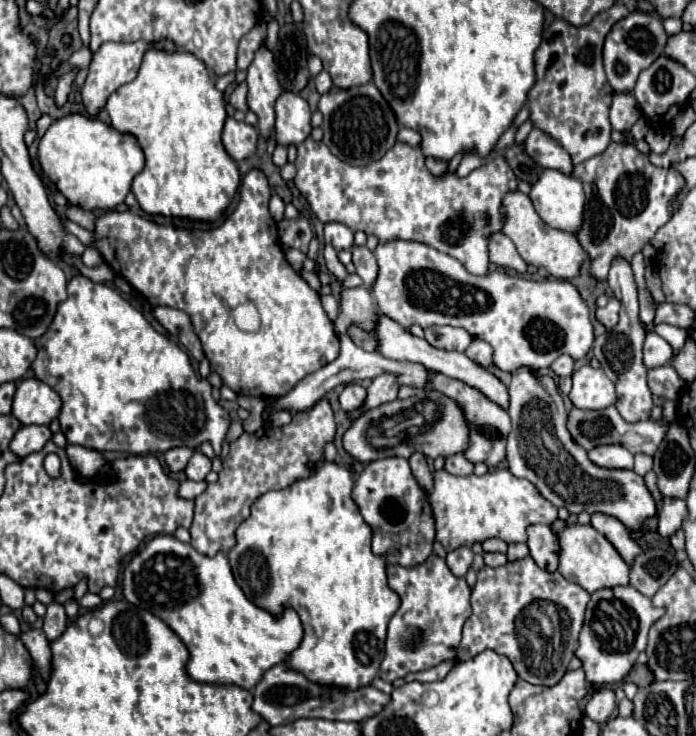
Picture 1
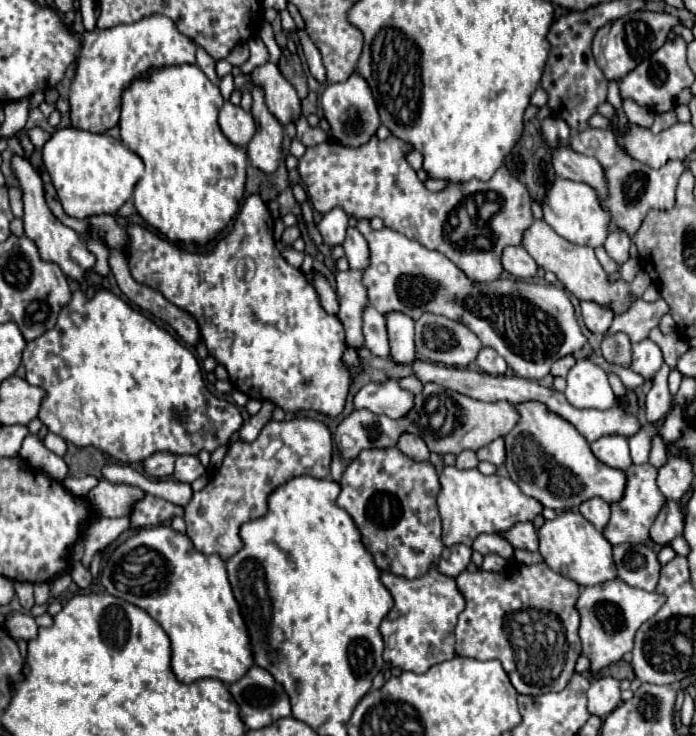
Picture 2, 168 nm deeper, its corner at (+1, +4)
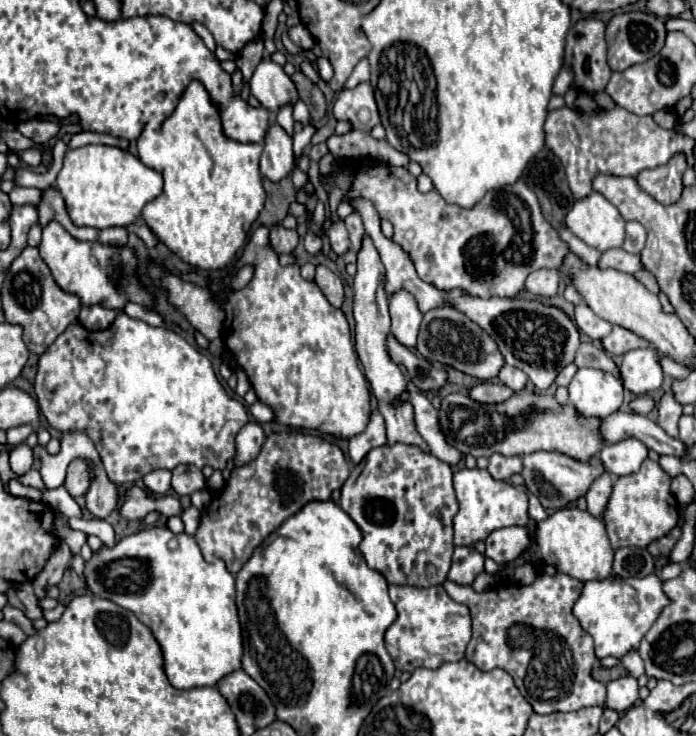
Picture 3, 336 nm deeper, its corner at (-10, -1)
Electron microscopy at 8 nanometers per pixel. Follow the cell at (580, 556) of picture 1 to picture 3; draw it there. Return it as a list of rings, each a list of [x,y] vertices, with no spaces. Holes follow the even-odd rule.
[[[562,508],[550,514],[546,520],[538,524],[536,542],[544,562],[552,564],[558,572],[578,578],[580,582],[606,580],[614,574],[612,572],[614,550],[608,544],[604,522],[600,518],[594,518],[590,512],[582,512],[578,508]]]

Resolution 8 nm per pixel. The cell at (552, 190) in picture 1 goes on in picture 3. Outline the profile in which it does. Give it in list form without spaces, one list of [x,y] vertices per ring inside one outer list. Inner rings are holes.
[[[598,192],[576,200],[566,214],[566,228],[600,252],[622,246],[624,224],[626,222],[616,206]]]

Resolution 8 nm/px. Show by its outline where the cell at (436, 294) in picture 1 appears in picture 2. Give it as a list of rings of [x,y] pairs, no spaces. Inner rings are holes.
[[[359,219],[357,229],[369,245],[369,267],[363,277],[369,303],[383,315],[399,311],[411,319],[419,319],[429,311],[465,323],[485,347],[495,349],[523,379],[543,379],[557,359],[577,353],[587,343],[565,289],[519,279],[497,279],[489,285],[477,285],[445,255],[397,231],[389,231],[387,227],[373,231],[369,219]]]

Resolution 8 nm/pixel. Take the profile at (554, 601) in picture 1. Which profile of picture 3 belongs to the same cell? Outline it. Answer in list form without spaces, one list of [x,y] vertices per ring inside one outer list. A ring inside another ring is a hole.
[[[556,572],[554,576],[540,574],[530,586],[500,586],[486,592],[476,592],[472,586],[452,584],[446,580],[444,590],[456,602],[462,602],[470,608],[472,614],[472,640],[466,648],[466,660],[478,666],[480,670],[502,668],[512,678],[522,696],[532,704],[534,712],[550,714],[556,710],[570,712],[580,710],[584,706],[604,706],[606,698],[606,684],[592,678],[592,666],[596,662],[594,642],[592,638],[580,628],[580,622],[572,614],[574,602],[580,598],[584,584],[568,574]]]

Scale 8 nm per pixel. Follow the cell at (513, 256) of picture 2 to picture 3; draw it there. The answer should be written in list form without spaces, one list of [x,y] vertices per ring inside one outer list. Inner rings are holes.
[[[540,268],[536,272],[528,274],[526,280],[526,290],[532,292],[534,296],[554,296],[558,290],[558,282],[560,282],[560,274],[556,270],[550,268]]]

